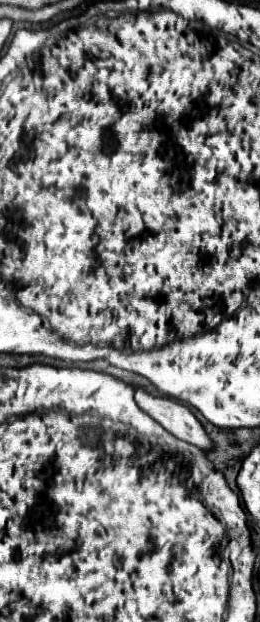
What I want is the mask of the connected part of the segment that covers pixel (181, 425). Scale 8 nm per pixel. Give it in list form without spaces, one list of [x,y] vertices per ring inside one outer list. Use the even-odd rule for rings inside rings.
[[[135,386],[135,402],[143,412],[147,412],[151,418],[155,418],[165,430],[169,430],[179,440],[195,444],[203,450],[211,448],[211,440],[205,434],[203,426],[191,414],[191,410],[185,408],[183,404],[177,404],[171,398],[151,396],[139,386]]]

